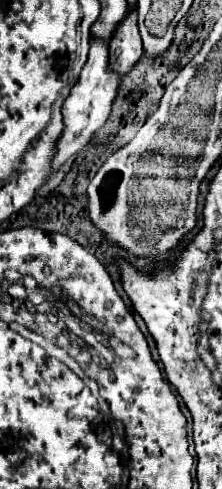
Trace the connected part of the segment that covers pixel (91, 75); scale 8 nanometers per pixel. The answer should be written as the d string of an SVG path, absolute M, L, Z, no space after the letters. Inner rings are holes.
M92 37L90 39L90 53L88 53L88 61L80 73L78 83L74 85L70 97L64 101L62 113L64 113L64 131L62 137L58 141L58 153L54 157L56 161L56 169L74 153L78 153L90 139L92 135L106 123L108 115L110 115L110 107L116 99L118 87L122 83L122 75L118 75L116 71L110 69L110 59L108 59L108 43L100 41L100 37Z

